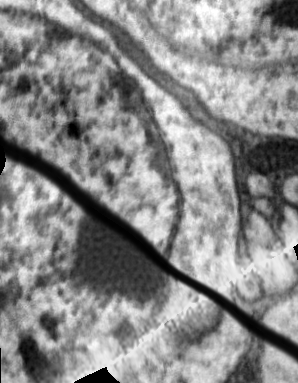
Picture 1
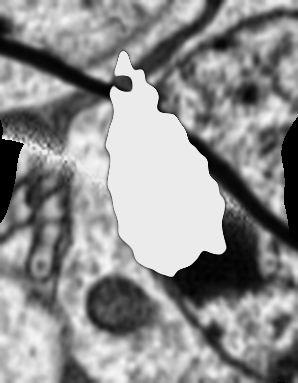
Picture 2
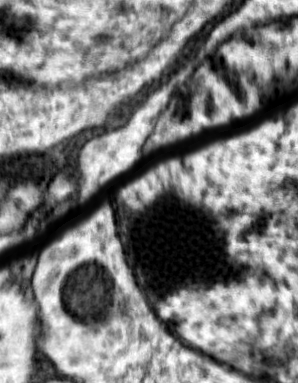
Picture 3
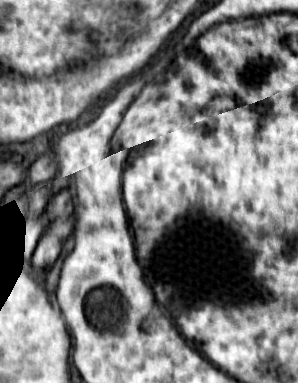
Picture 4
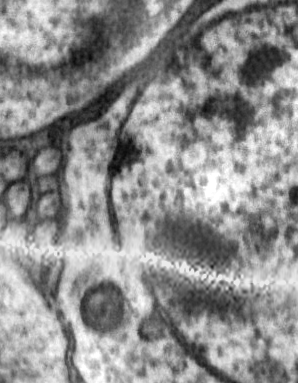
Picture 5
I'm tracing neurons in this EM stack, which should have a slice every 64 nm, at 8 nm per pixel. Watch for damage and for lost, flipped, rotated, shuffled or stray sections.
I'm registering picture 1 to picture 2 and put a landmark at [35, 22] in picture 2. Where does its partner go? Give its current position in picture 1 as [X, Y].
[240, 7]

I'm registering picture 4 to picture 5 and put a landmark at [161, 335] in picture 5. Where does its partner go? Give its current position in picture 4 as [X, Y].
[160, 328]

